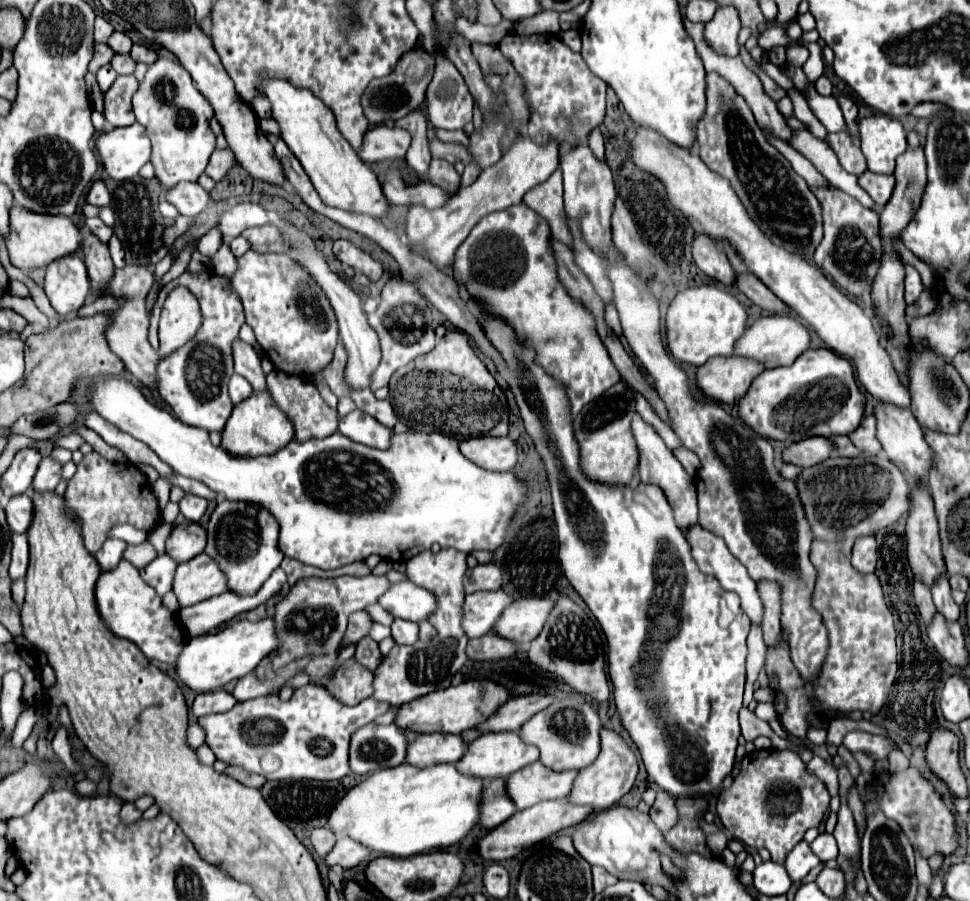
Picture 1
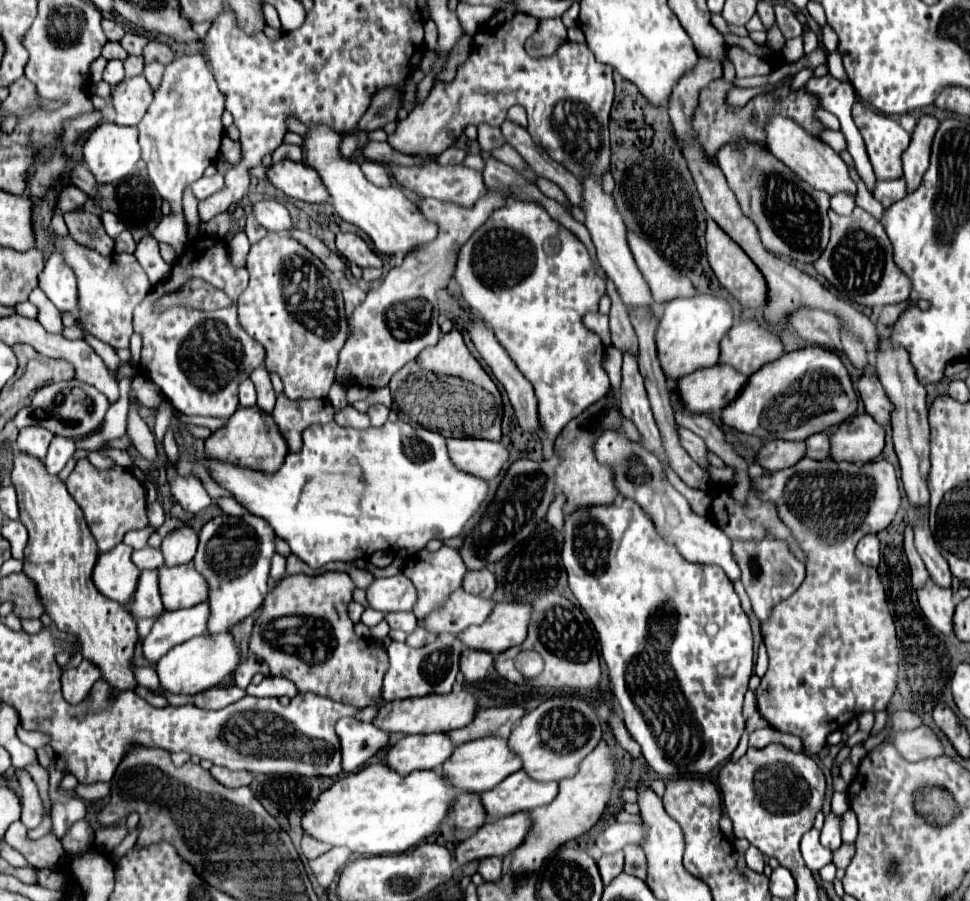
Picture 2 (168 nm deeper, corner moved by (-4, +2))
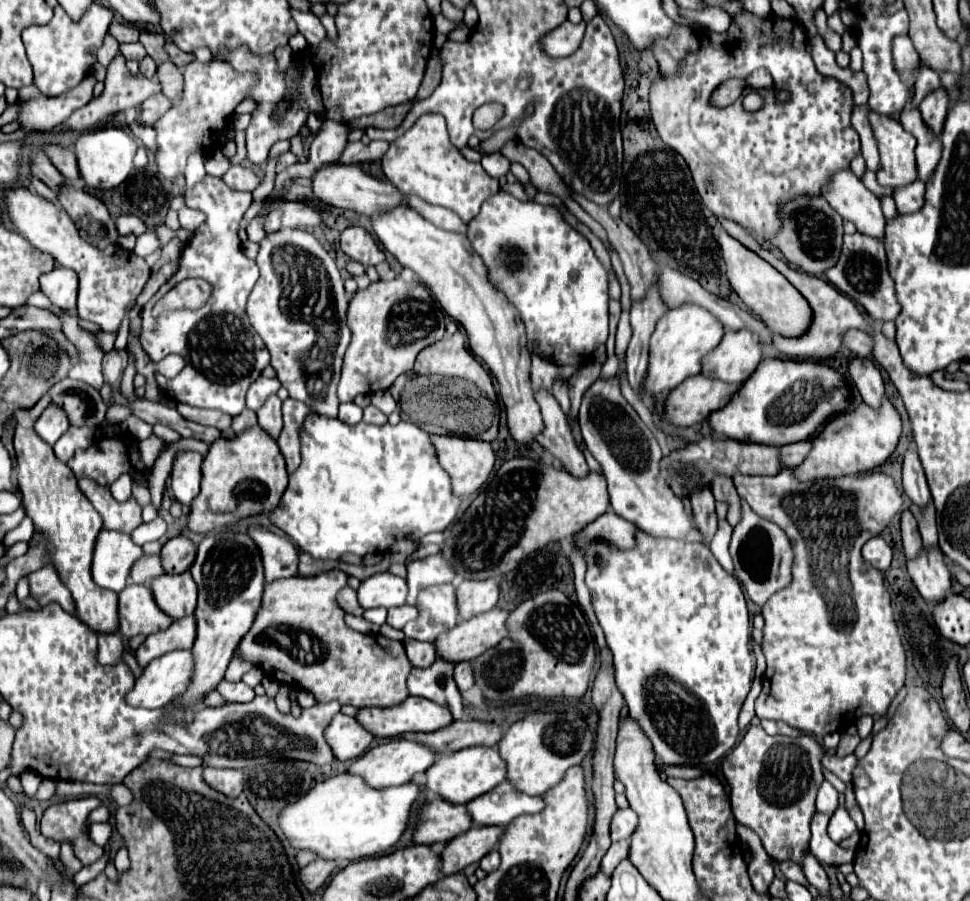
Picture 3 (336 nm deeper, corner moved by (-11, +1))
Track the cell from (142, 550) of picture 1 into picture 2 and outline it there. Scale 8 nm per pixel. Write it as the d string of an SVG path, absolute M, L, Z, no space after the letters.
M140 548L140 550L134 550L132 552L132 562L140 568L140 570L154 570L154 568L160 568L164 564L164 556L158 548Z

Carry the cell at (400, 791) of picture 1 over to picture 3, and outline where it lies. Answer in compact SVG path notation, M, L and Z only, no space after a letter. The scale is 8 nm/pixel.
M341 773L311 787L303 799L289 803L279 815L279 827L291 847L313 851L321 859L347 863L389 851L407 829L417 799L419 785L415 781L399 787L371 789L361 777Z

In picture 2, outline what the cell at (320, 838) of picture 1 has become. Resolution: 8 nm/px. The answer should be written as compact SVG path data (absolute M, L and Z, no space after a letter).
M308 834L302 838L302 852L304 852L304 856L306 856L308 860L314 860L314 858L318 858L320 854L328 852L330 848L332 848L330 844L318 842L316 838L312 838L312 836L308 836Z

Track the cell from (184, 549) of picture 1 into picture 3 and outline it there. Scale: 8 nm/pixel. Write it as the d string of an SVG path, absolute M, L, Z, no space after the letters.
M183 535L169 539L161 549L161 563L165 573L177 575L189 571L191 563L195 561L195 551L195 545Z

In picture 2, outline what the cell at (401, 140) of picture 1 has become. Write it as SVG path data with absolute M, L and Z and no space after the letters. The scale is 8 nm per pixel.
M512 4L504 12L496 12L476 34L474 34L474 48L468 60L458 68L456 78L446 84L438 82L432 88L424 106L416 106L406 118L398 122L398 128L388 142L402 154L430 154L438 156L446 148L450 148L462 130L468 124L478 126L486 122L490 126L500 126L504 122L506 110L514 104L522 104L528 112L528 132L532 140L542 146L556 162L566 166L576 178L584 174L596 174L602 178L602 172L610 166L610 138L608 138L608 116L614 100L614 82L612 82L612 68L602 66L592 58L592 52L586 44L566 42L554 54L532 58L524 50L526 40L536 32L538 20L522 14Z

